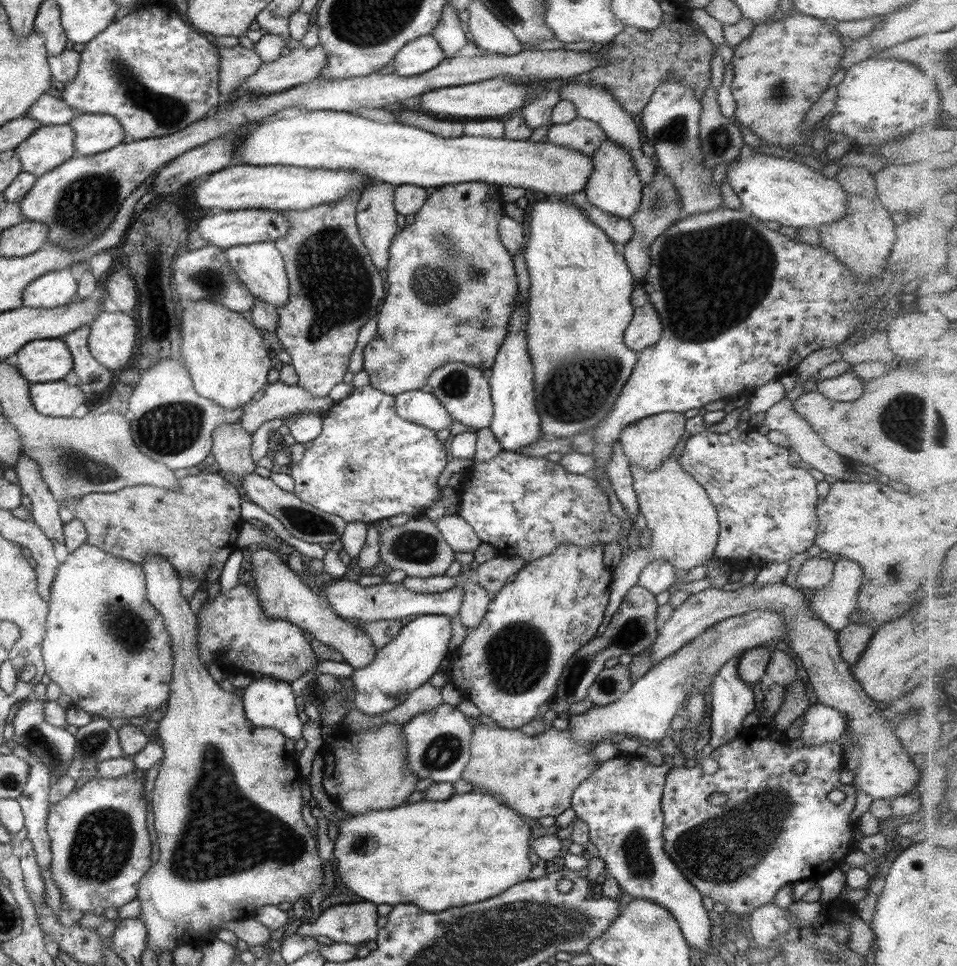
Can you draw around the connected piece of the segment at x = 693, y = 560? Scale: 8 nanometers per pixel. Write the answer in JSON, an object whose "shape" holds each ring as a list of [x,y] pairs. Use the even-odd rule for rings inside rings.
{"shape":[[[680,439],[672,454],[653,471],[638,465],[630,466],[633,474],[633,489],[636,491],[640,506],[639,511],[647,520],[647,528],[652,530],[652,545],[648,550],[640,546],[637,551],[630,551],[613,571],[609,602],[604,610],[604,622],[599,626],[596,637],[604,634],[612,620],[612,615],[618,611],[626,594],[637,585],[642,570],[650,562],[666,560],[672,568],[676,568],[682,574],[714,559],[713,552],[719,537],[717,508],[712,504],[706,489],[679,463],[686,443],[687,441]]]}

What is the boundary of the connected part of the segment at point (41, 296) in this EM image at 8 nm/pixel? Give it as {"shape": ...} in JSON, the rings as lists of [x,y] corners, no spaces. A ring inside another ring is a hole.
{"shape":[[[69,268],[52,270],[39,276],[26,286],[23,306],[28,308],[56,308],[73,302],[78,291],[78,281]]]}

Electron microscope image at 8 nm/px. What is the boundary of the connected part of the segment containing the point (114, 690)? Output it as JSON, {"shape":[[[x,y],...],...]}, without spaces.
{"shape":[[[83,544],[74,552],[69,553],[66,561],[59,564],[56,569],[56,577],[53,581],[50,598],[48,600],[49,613],[47,617],[47,631],[42,645],[42,656],[45,664],[45,673],[54,684],[62,689],[62,695],[70,697],[71,707],[81,708],[88,714],[98,714],[100,718],[112,721],[116,718],[134,718],[143,716],[148,712],[154,712],[162,704],[169,702],[170,685],[173,679],[173,650],[172,637],[168,629],[164,627],[164,618],[147,602],[147,585],[144,583],[144,574],[141,566],[132,564],[132,561],[111,556],[100,550],[96,545]]]}

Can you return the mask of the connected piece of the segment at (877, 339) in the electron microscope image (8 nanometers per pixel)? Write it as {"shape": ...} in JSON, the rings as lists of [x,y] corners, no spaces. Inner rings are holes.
{"shape":[[[876,330],[870,337],[866,337],[856,345],[845,345],[845,342],[841,342],[836,348],[842,353],[840,360],[847,362],[848,367],[871,361],[887,365],[898,361],[890,348],[886,331]]]}

